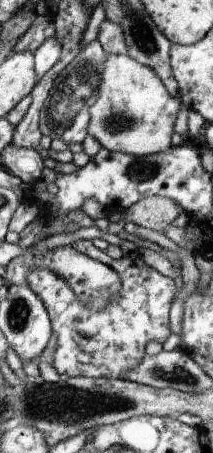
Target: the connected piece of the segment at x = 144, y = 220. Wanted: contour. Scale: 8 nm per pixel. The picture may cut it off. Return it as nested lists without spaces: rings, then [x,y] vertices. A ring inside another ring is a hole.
[[[150,196],[125,209],[123,215],[137,226],[162,233],[181,211],[180,205],[169,197]]]

